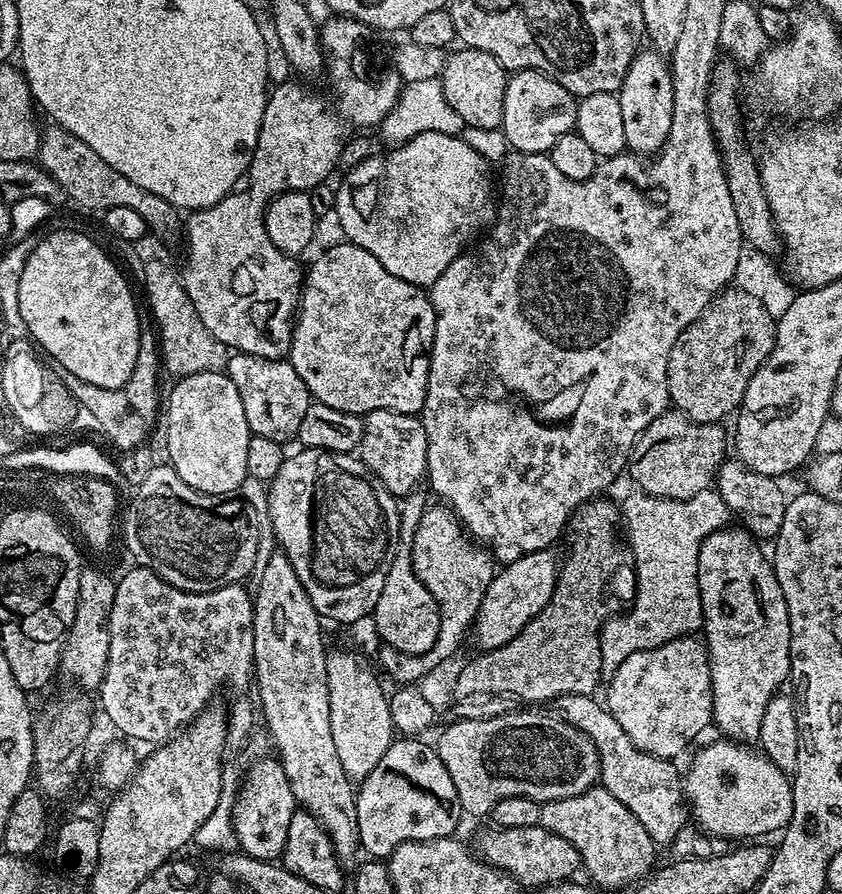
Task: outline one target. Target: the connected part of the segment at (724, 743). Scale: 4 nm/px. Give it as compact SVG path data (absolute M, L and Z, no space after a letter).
M716 738L713 744L708 744L692 760L688 772L683 773L684 794L686 803L694 820L700 823L704 832L712 836L725 836L732 842L748 842L753 838L764 838L767 832L779 833L787 828L792 811L792 782L789 773L778 770L774 762L770 762L763 752L744 742L727 738Z

